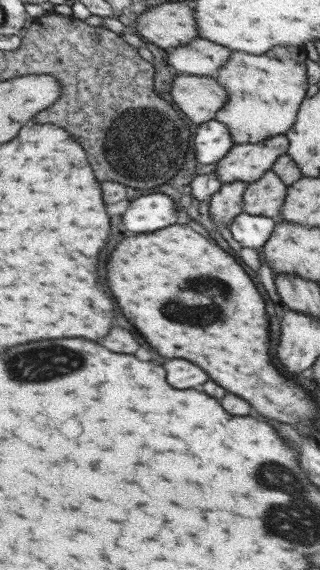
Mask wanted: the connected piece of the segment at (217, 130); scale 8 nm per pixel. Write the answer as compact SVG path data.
M208 120L199 125L192 135L195 160L199 164L213 164L221 160L234 145L223 123Z

